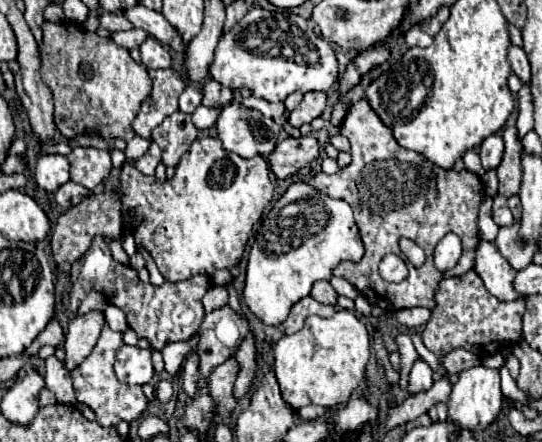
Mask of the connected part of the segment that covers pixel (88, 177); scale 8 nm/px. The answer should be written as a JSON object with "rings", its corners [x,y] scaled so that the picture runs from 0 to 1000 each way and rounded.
{"rings":[[[142,330],[131,339],[124,362],[131,371],[131,407],[157,421],[161,430],[172,430],[205,389],[205,357],[194,339]]]}

